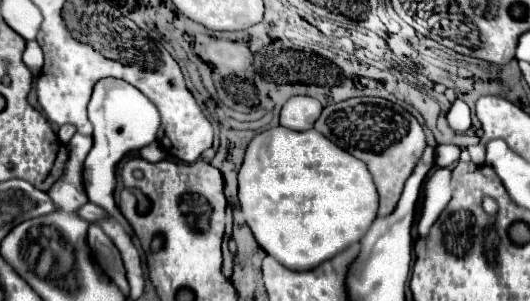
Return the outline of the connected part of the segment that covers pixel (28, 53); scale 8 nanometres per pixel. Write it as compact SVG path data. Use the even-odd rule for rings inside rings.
M28 42L26 44L26 50L24 50L24 64L28 66L28 70L38 76L40 74L40 68L42 68L42 50L38 46L38 42Z

